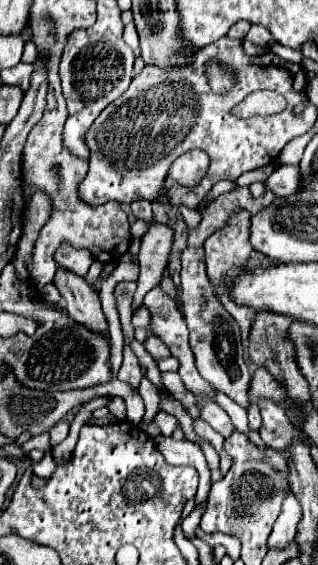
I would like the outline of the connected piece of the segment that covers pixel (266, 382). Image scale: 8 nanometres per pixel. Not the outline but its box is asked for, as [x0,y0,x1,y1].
[250,369,288,407]

